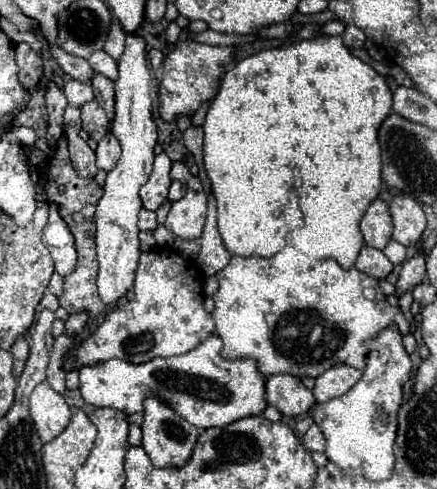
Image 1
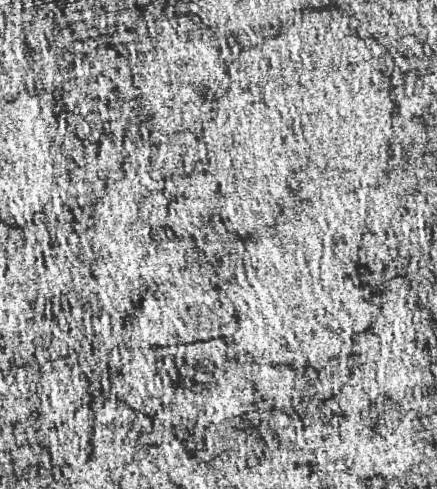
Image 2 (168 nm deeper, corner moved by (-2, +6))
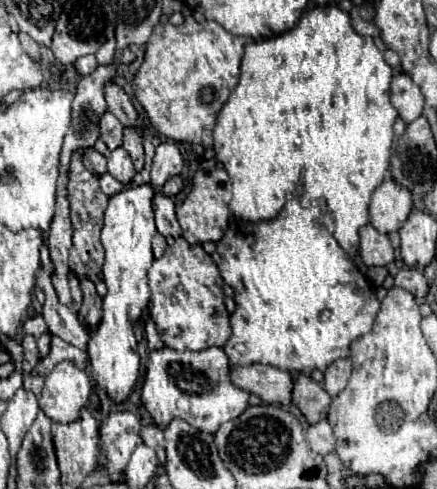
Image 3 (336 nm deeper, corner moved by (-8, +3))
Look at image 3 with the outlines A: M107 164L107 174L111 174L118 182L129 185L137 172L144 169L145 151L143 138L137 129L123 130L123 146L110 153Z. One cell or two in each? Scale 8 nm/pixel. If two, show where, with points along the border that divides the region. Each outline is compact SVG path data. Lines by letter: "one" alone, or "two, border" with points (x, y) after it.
A: two, border (121, 148), (129, 155), (136, 172)

